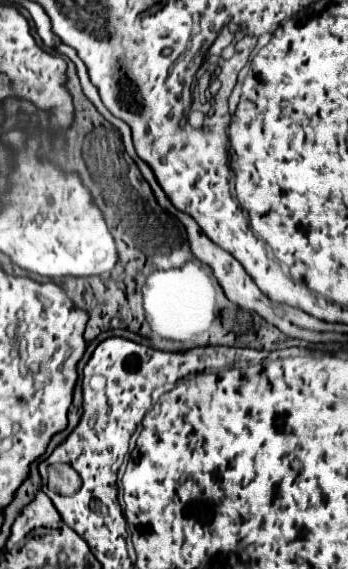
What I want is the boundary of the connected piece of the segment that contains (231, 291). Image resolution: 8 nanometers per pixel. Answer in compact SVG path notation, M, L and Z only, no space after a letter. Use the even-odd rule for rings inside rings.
M139 160L139 170L141 170L141 174L143 174L143 178L149 182L149 186L151 186L151 190L153 190L153 194L155 194L155 198L157 198L157 202L159 204L163 204L163 208L169 212L169 214L173 214L183 226L185 226L185 230L187 230L187 240L189 240L189 248L191 248L191 252L193 252L193 256L199 260L199 262L203 262L203 264L207 264L209 268L211 268L211 272L213 272L213 276L215 276L215 280L219 282L219 286L223 288L223 292L225 292L225 296L233 302L233 304L237 304L239 308L243 308L243 280L249 280L249 276L247 276L247 272L243 270L243 266L229 254L229 252L225 252L223 248L219 248L217 244L213 244L199 228L197 228L197 224L195 224L195 220L191 220L187 214L183 214L183 212L179 212L179 210L175 210L175 206L171 206L169 202L167 202L167 196L163 194L163 190L159 188L159 184L157 184L157 180L155 180L155 176L151 174L151 168L145 164L145 162L141 162Z

